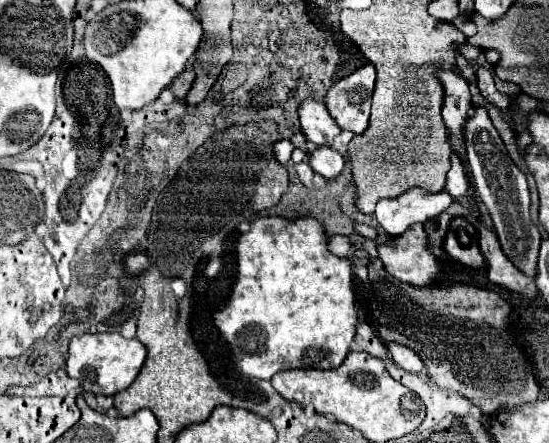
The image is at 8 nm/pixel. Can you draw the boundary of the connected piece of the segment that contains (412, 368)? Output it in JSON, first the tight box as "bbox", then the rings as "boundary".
{"bbox":[388,343,424,373],"boundary":[[[388,343],[388,349],[390,349],[390,355],[392,355],[392,361],[400,369],[404,369],[408,373],[422,373],[424,363],[420,361],[420,357],[412,349],[406,349],[404,345],[396,345],[396,343]]]}

